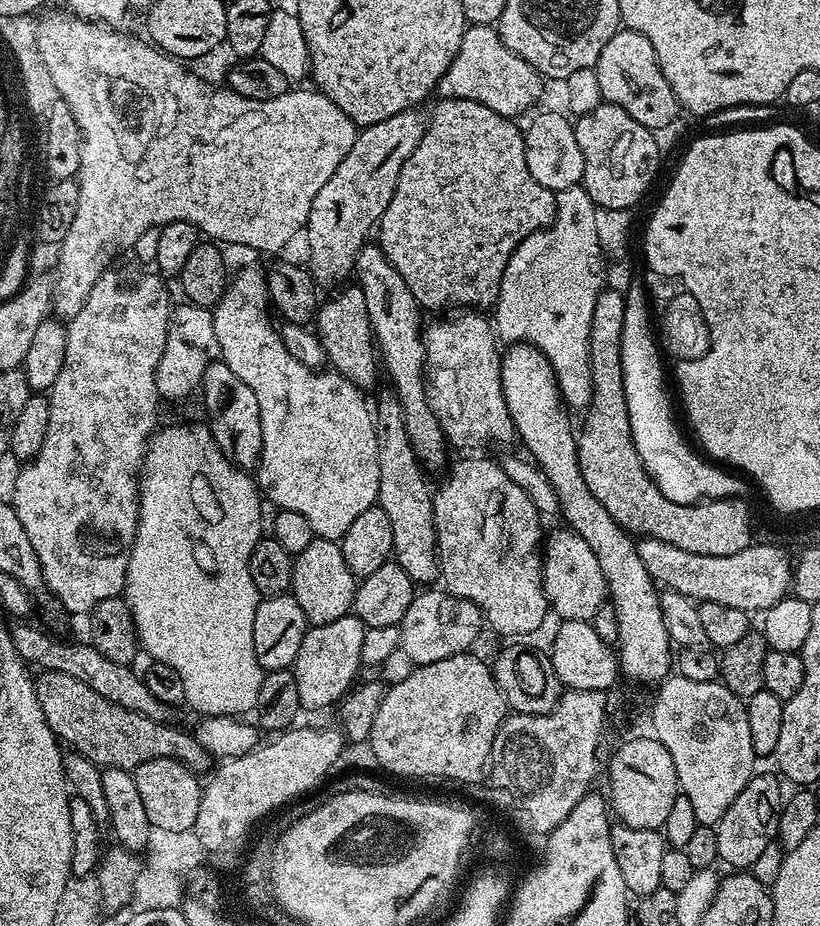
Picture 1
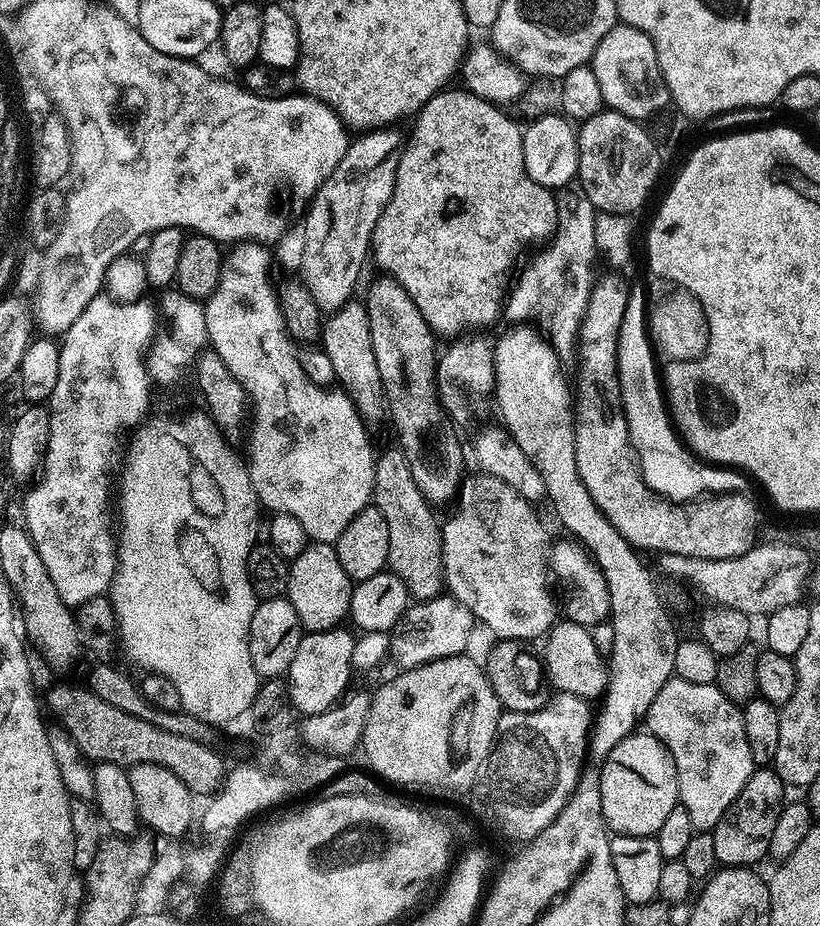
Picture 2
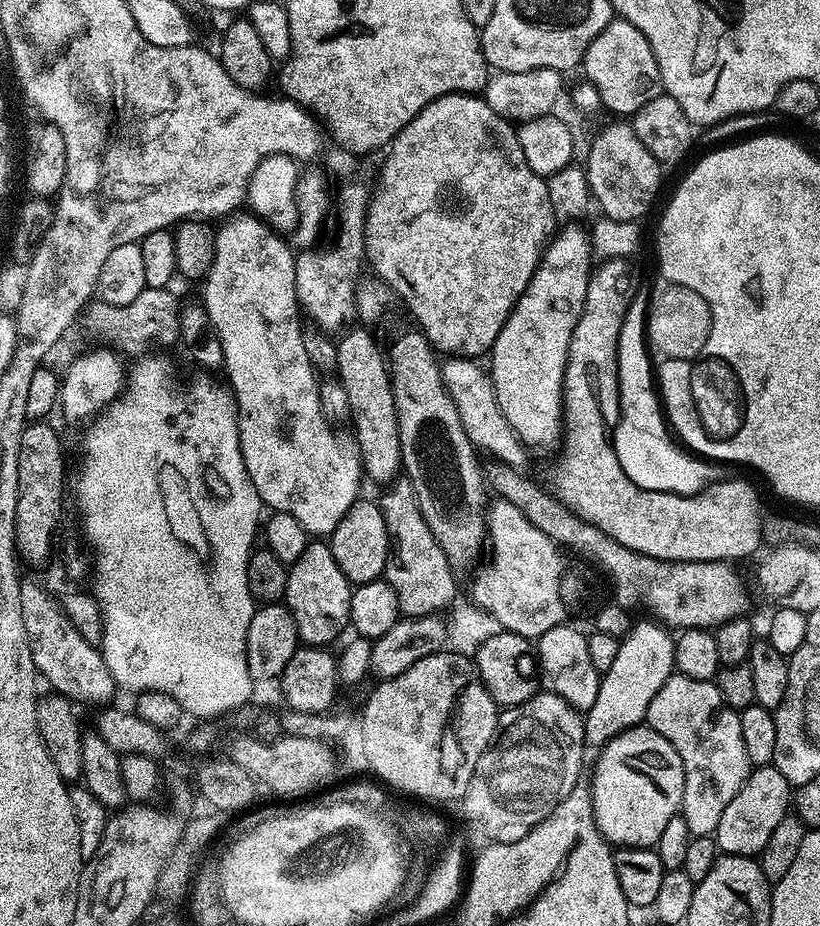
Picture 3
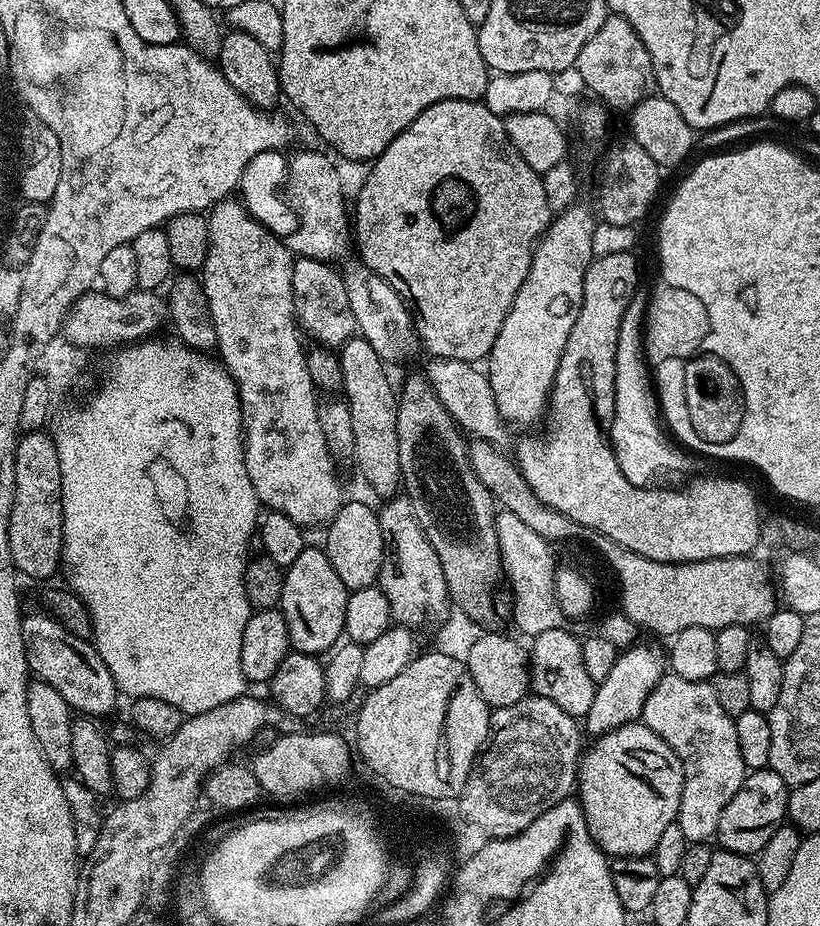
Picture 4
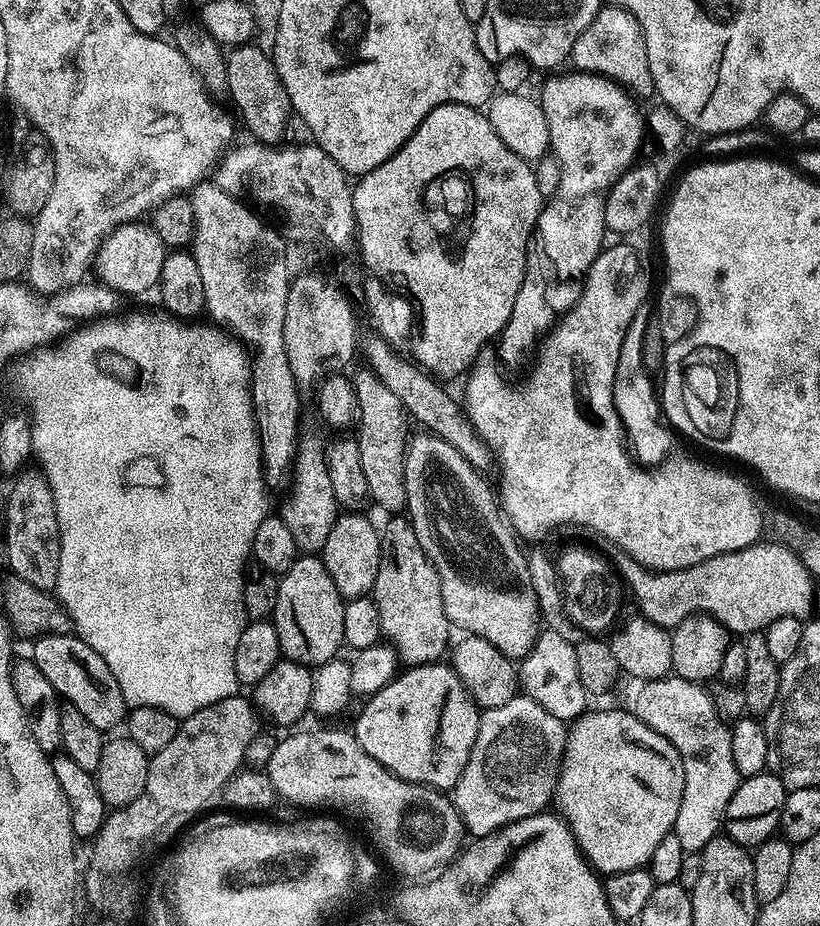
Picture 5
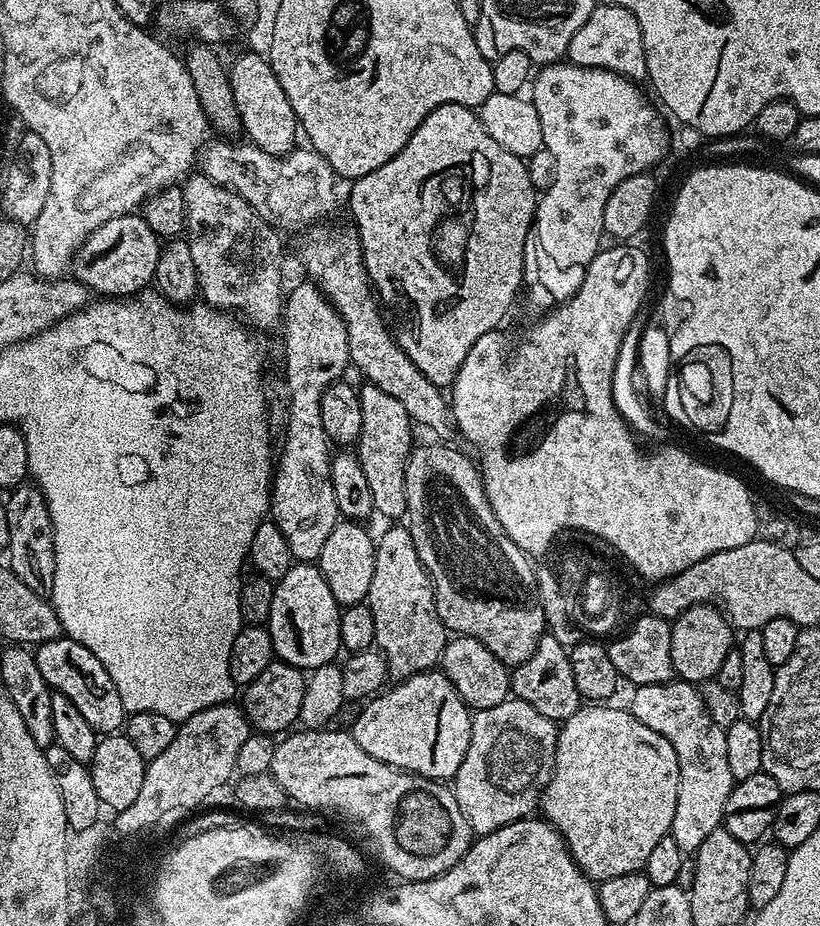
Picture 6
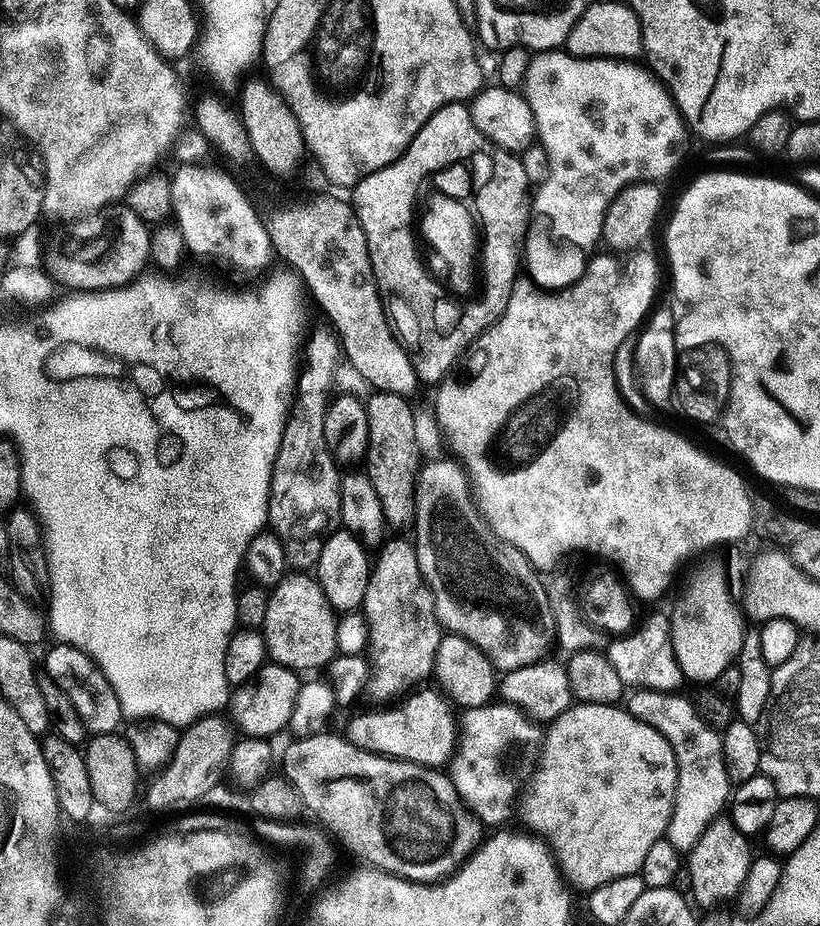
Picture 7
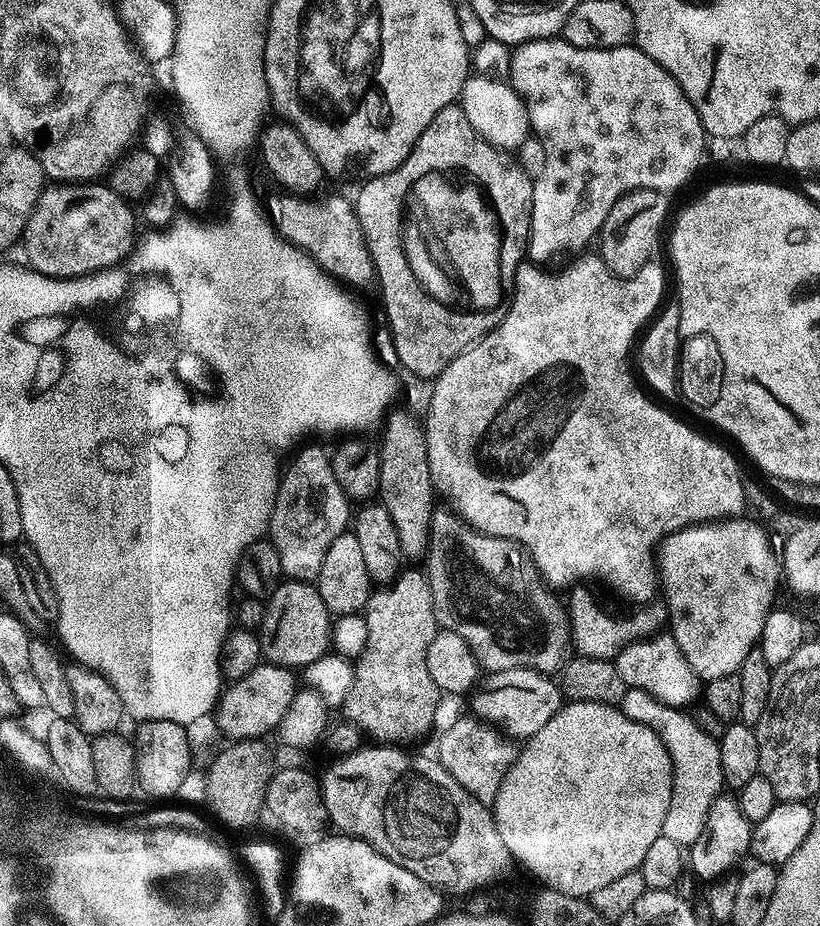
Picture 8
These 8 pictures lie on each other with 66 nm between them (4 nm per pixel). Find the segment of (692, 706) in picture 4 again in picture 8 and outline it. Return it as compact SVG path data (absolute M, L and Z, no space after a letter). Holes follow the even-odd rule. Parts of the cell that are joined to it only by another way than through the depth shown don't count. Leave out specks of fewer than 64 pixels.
M625 687L624 696L621 698L618 707L621 712L626 714L626 718L634 718L638 722L650 726L650 730L654 730L654 734L658 734L658 738L662 738L672 763L672 797L670 798L670 810L666 810L663 836L678 842L682 846L690 846L698 838L698 834L702 834L706 814L710 814L710 806L716 797L721 795L722 789L725 787L719 739L706 734L692 717L691 711L675 708L666 702L662 702L658 698L646 694L646 690Z

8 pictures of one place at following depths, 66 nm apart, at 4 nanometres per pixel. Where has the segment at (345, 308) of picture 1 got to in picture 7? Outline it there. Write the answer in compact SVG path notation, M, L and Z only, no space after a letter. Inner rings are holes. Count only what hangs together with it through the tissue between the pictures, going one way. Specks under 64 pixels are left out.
M377 392L371 393L372 397L367 397L366 407L368 410L368 451L366 453L366 475L370 478L370 482L374 482L374 490L378 494L378 498L382 502L382 514L385 521L389 525L392 524L396 528L400 528L403 524L411 525L416 519L416 473L420 471L422 467L422 459L420 460L420 440L416 437L416 416L412 413L412 408L408 405L409 401L403 396L398 394L390 394L389 392Z

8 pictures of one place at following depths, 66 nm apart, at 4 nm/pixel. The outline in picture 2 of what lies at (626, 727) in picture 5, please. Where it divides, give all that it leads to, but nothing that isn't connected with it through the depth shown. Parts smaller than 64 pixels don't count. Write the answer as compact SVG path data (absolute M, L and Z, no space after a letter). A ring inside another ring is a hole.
M637 730L622 738L600 770L602 814L613 833L622 836L655 836L670 810L680 803L678 770L674 758L656 736Z

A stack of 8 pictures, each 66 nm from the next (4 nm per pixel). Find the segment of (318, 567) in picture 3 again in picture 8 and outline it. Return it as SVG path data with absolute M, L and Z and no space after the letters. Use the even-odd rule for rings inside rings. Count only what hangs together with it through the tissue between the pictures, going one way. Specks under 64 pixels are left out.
M289 580L276 585L264 605L264 621L258 630L263 659L283 668L303 670L310 662L322 658L330 648L333 617L322 602L315 583L307 580Z

